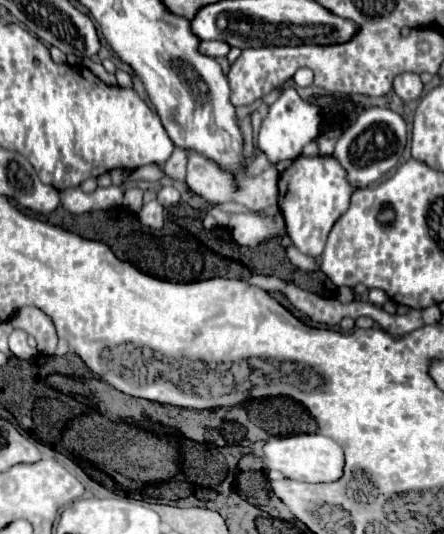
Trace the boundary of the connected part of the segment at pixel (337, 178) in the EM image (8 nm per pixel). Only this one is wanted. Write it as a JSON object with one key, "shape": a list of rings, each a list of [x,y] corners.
{"shape":[[[298,156],[278,178],[278,190],[280,190],[280,196],[278,196],[278,206],[282,210],[282,216],[284,216],[284,224],[288,228],[288,234],[290,234],[290,240],[292,244],[306,256],[312,256],[312,258],[318,258],[324,250],[324,244],[326,244],[326,238],[328,238],[328,232],[332,230],[332,226],[336,224],[336,220],[348,210],[350,206],[350,196],[352,192],[356,190],[348,180],[346,180],[346,172],[342,172],[342,166],[338,164],[338,160],[334,160],[334,156]]]}

